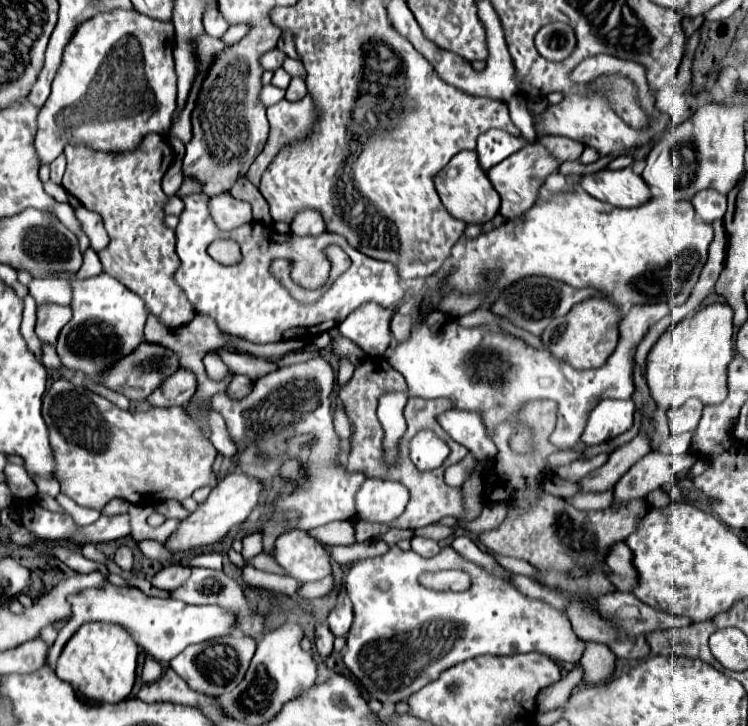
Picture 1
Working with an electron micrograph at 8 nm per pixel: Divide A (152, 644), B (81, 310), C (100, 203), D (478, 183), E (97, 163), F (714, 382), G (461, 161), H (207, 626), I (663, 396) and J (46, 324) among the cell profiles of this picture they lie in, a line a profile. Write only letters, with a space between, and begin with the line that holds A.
A H
B
C E
D G
F I
J

